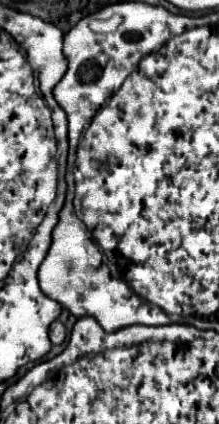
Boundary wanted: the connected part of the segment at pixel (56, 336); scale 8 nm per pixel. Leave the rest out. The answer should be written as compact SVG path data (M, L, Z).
M54 320L54 324L50 324L48 332L50 332L52 344L62 344L64 338L66 338L66 328L64 328L64 324L60 320Z

